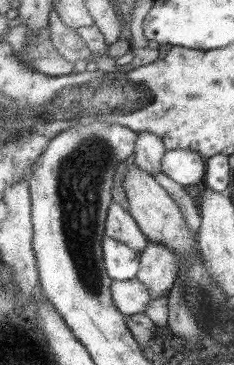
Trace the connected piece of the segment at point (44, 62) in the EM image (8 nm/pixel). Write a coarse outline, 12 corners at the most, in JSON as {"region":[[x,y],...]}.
{"region":[[50,29],[28,30],[18,56],[39,74],[70,75],[75,65],[52,44]]}

